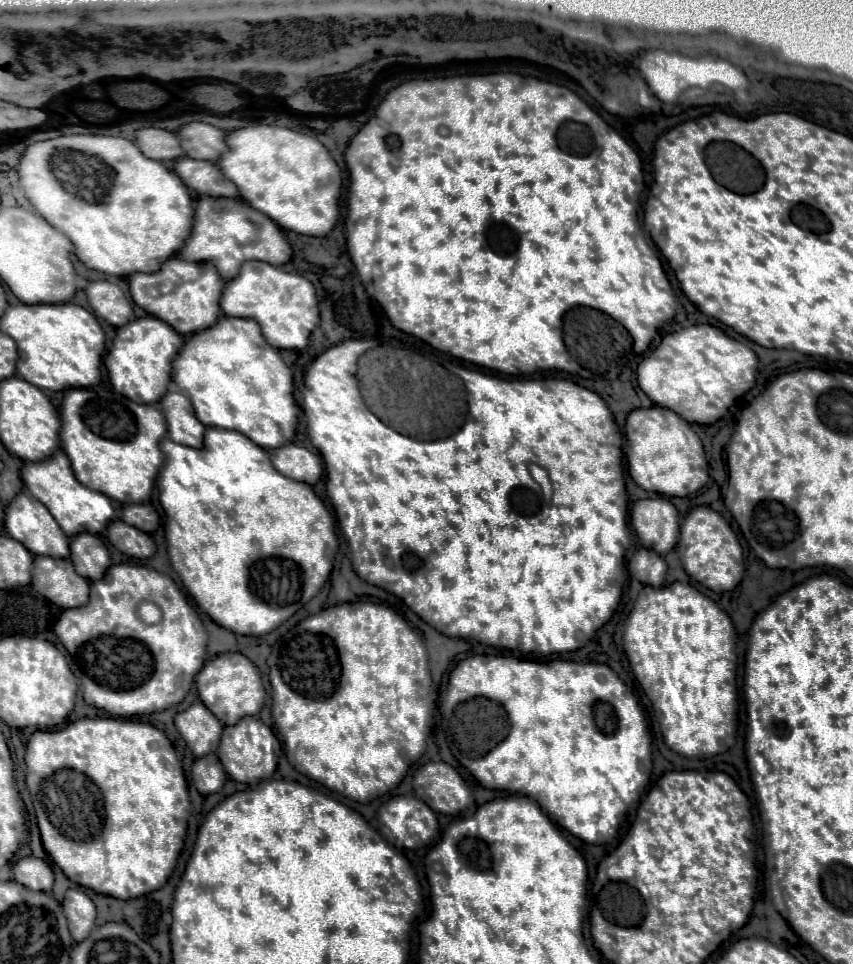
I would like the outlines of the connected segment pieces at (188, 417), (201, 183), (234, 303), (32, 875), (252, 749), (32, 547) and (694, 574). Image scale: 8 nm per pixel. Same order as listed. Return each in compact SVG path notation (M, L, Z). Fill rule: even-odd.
M166 392L160 400L160 408L168 422L168 436L178 444L190 448L204 446L204 430L206 426L196 420L192 402L180 392Z
M182 156L176 160L174 172L186 186L190 186L200 196L238 198L238 188L230 180L224 180L222 172L214 162L192 160L188 156Z
M258 260L242 264L240 274L226 284L220 306L226 316L256 320L268 344L280 350L302 350L308 344L312 330L320 322L316 290L312 282L300 274L290 274Z
M22 858L14 864L14 880L24 884L30 890L50 892L54 884L54 874L50 866L40 858Z
M246 716L234 726L226 726L218 746L218 758L228 776L244 784L254 784L258 780L270 778L277 768L279 754L281 754L280 742L272 730L266 724L262 724L260 718L254 716Z
M24 492L18 494L6 508L6 532L14 540L20 540L20 544L24 544L32 554L68 558L68 536L60 530L48 508Z
M698 506L692 508L690 514L686 516L682 528L680 528L680 540L678 540L678 556L682 560L684 570L688 572L690 578L700 582L702 586L710 588L712 592L730 592L734 590L744 572L743 551L736 540L736 534L732 532L730 524L714 512L708 506Z

